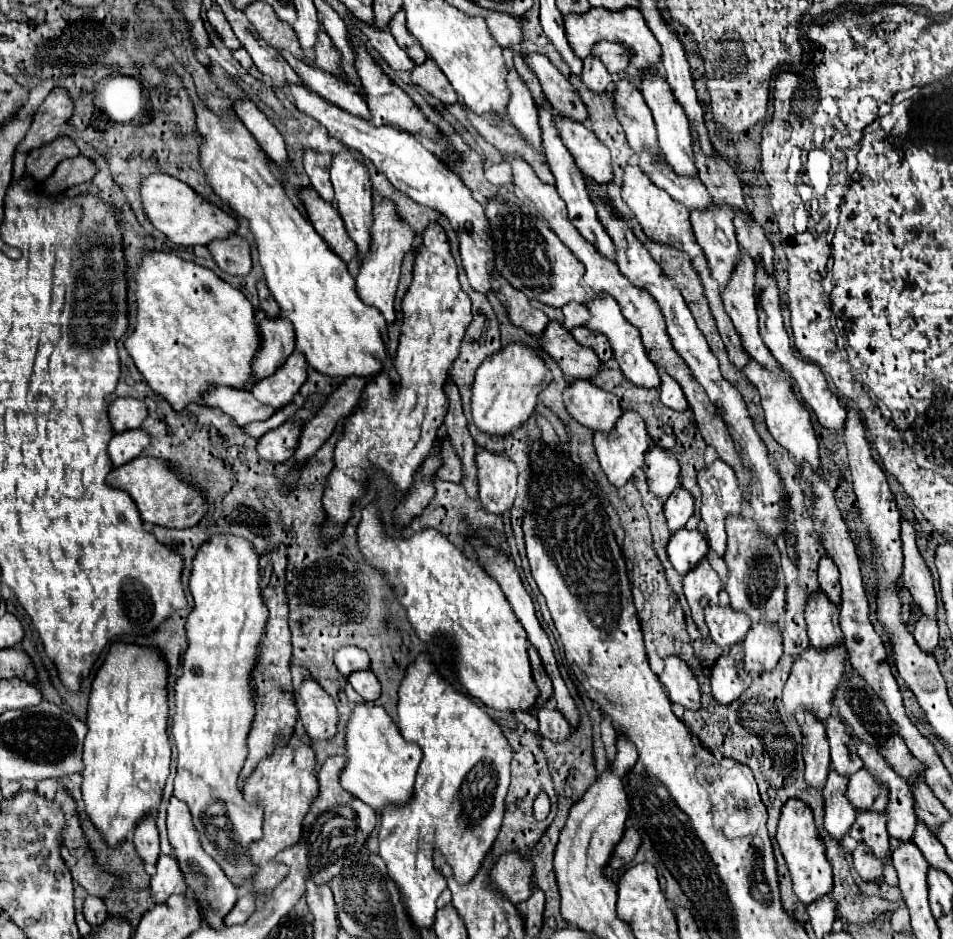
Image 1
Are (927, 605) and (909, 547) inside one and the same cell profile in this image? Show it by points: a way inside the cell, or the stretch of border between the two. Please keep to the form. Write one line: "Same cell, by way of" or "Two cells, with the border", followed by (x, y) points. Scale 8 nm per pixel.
Same cell, by way of (917, 576)

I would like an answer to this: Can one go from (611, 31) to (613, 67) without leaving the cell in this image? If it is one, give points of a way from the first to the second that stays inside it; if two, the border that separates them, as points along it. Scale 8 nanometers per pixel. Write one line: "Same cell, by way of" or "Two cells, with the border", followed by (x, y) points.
Two cells, with the border (591, 54), (591, 48), (597, 42), (606, 40), (615, 44), (618, 43), (618, 45), (625, 47), (630, 54), (629, 66)

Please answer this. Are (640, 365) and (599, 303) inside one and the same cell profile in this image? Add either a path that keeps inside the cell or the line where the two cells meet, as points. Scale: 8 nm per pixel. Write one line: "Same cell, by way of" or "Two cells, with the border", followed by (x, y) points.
Same cell, by way of (641, 362)

